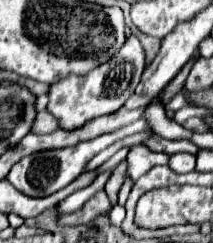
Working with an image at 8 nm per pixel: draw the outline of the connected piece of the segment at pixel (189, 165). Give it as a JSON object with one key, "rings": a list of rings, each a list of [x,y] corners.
{"rings":[[[173,154],[169,166],[171,166],[171,170],[177,172],[177,174],[193,172],[193,170],[195,170],[195,156],[193,156],[193,154]]]}

